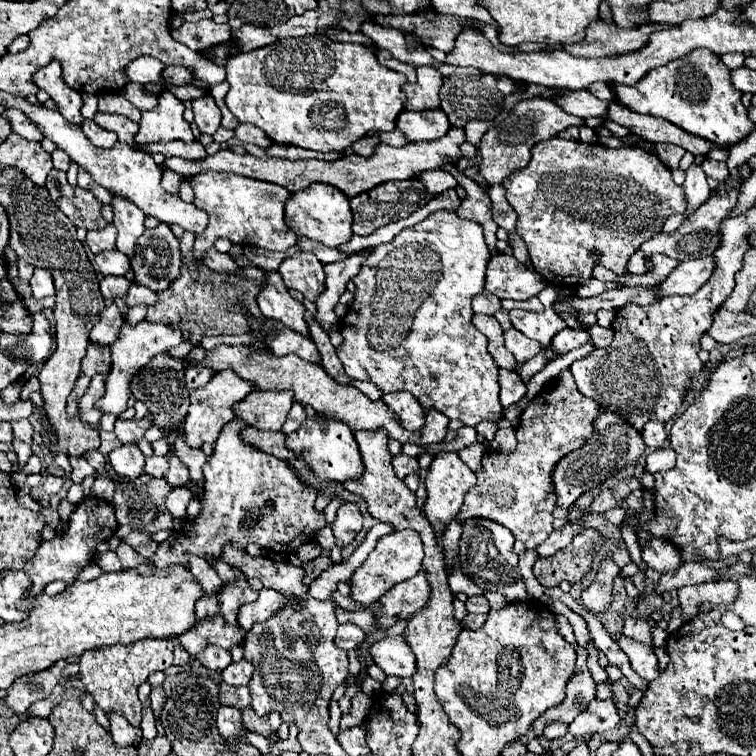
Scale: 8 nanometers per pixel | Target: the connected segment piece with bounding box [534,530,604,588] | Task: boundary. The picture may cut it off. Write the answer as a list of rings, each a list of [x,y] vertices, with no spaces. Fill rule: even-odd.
[[[584,530],[574,536],[574,540],[560,552],[556,552],[550,560],[536,560],[534,576],[546,588],[558,586],[562,580],[570,580],[572,584],[580,580],[592,562],[592,552],[602,544],[602,536],[596,530]]]

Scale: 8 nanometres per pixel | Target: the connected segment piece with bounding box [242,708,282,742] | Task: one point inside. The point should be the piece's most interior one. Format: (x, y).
(251, 721)

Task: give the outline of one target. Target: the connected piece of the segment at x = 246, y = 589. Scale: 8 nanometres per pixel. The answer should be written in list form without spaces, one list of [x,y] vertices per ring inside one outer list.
[[[236,578],[230,582],[224,582],[224,588],[220,590],[218,606],[222,610],[222,616],[228,622],[236,622],[236,614],[242,604],[252,602],[256,598],[256,590],[250,588],[246,578]]]

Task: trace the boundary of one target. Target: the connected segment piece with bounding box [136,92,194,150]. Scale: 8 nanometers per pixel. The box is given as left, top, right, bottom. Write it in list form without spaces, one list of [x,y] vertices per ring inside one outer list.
[[[170,92],[158,96],[158,106],[150,112],[142,112],[140,130],[136,134],[136,150],[148,142],[170,142],[184,140],[192,142],[194,134],[190,124],[182,116],[184,104]]]

